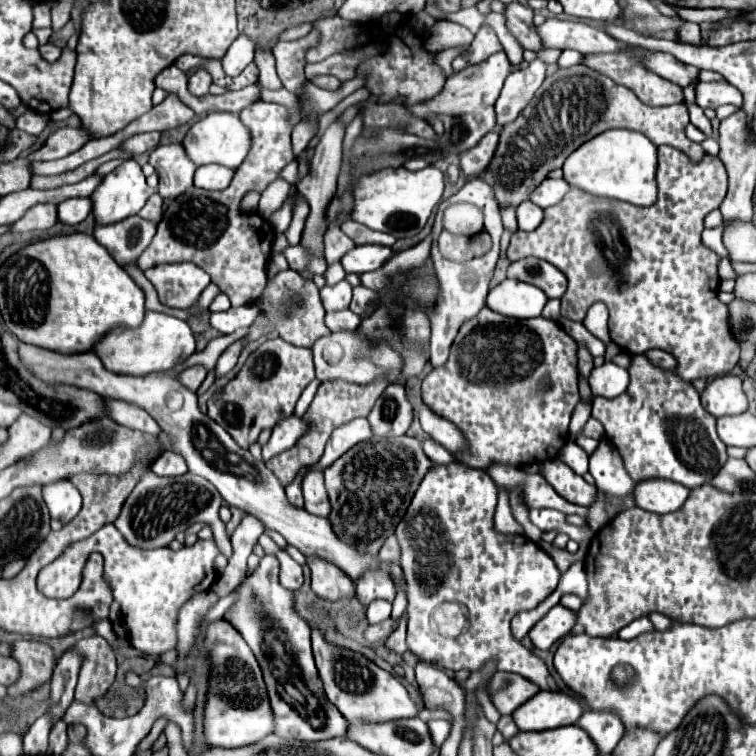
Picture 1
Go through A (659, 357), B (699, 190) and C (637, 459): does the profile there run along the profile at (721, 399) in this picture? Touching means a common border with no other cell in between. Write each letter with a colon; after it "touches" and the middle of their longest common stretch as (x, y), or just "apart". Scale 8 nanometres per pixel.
A: apart
B: touches (721, 375)
C: touches (705, 408)

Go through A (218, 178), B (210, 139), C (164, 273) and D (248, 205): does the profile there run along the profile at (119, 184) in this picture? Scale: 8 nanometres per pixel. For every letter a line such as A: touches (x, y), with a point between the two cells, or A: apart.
A: apart
B: apart
C: apart
D: apart

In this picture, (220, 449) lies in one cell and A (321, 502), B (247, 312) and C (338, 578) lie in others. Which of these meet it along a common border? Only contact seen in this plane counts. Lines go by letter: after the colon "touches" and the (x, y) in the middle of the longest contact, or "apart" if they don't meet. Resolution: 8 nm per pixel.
A: touches (313, 514)
B: touches (230, 334)
C: touches (333, 563)

